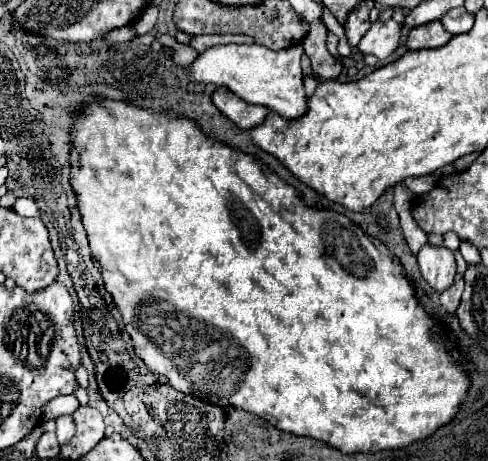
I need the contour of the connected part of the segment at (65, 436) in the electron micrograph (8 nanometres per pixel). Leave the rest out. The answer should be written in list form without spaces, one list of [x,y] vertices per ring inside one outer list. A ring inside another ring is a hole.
[[[62,415],[56,419],[56,435],[58,435],[58,443],[68,443],[74,437],[72,415]]]

